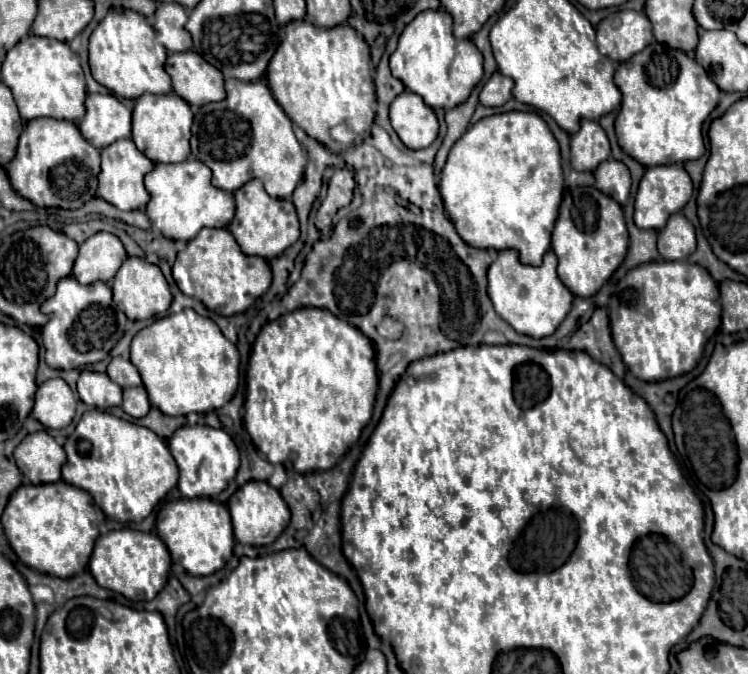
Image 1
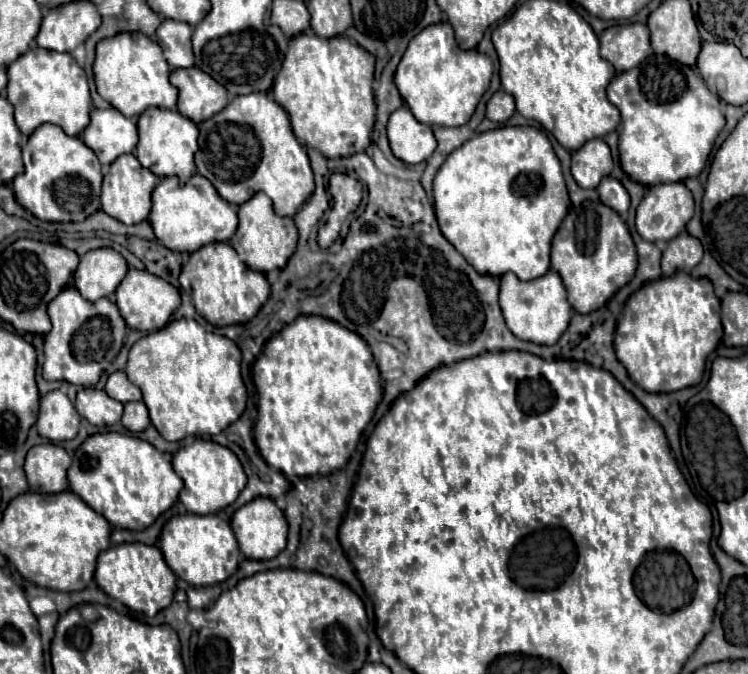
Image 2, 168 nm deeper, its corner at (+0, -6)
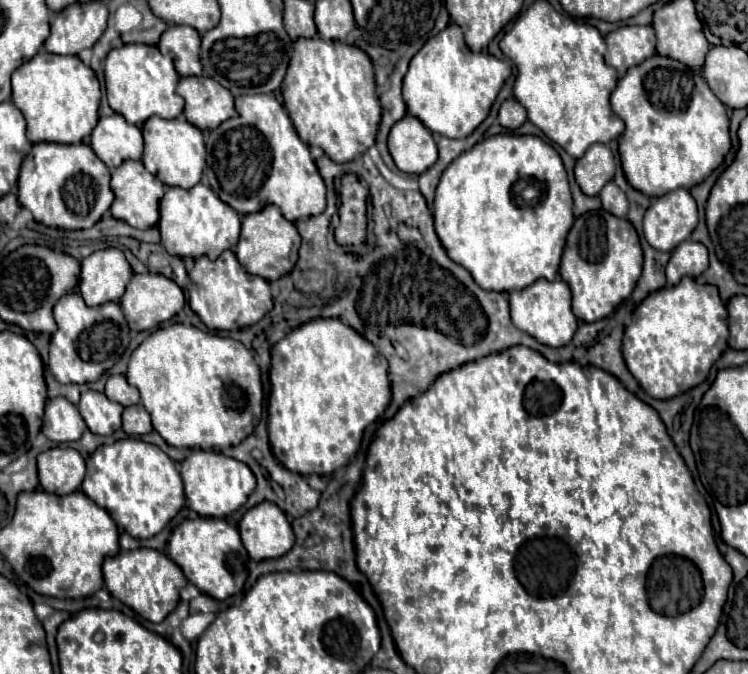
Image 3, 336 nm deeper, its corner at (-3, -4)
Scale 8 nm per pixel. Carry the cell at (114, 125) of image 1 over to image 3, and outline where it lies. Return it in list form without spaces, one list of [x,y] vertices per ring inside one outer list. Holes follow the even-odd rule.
[[[116,113],[100,117],[90,135],[90,145],[110,169],[116,169],[124,161],[140,161],[144,149],[142,131]]]

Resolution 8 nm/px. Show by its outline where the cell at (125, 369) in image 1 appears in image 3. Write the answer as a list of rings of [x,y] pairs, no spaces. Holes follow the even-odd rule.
[[[112,375],[106,381],[106,397],[110,401],[120,403],[122,407],[130,407],[130,405],[138,405],[140,403],[140,393],[136,387],[132,387],[124,375]]]

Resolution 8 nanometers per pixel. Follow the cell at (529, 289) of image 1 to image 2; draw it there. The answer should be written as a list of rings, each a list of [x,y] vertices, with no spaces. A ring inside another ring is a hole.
[[[549,269],[545,275],[531,279],[531,281],[521,281],[513,273],[503,273],[501,291],[499,291],[499,307],[503,311],[509,331],[515,337],[519,337],[523,341],[539,343],[539,345],[557,343],[557,339],[567,329],[571,313],[573,313],[573,309],[567,301],[567,293],[561,283],[561,277],[553,269]]]

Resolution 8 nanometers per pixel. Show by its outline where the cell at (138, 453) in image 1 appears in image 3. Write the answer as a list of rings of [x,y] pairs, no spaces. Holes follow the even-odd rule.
[[[122,439],[112,445],[102,445],[94,455],[90,455],[86,459],[86,477],[82,481],[82,491],[96,505],[106,509],[122,531],[136,539],[150,539],[158,535],[168,525],[168,521],[184,507],[184,485],[176,463],[156,445],[144,443],[140,439]]]

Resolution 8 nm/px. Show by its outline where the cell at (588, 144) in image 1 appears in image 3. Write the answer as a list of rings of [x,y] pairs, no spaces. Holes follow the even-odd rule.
[[[592,145],[582,159],[576,161],[576,181],[586,195],[598,195],[614,177],[614,157],[608,145]]]

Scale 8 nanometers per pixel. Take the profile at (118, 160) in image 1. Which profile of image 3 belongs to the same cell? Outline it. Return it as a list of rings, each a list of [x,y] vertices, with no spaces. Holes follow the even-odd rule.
[[[126,161],[112,173],[112,191],[114,191],[114,203],[110,207],[112,217],[128,223],[134,229],[150,229],[158,223],[164,185],[152,173],[148,173],[140,161]]]

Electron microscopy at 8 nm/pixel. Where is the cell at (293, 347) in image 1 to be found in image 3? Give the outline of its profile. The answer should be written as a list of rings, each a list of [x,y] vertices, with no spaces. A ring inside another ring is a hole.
[[[312,319],[292,329],[272,349],[272,393],[268,399],[268,433],[276,459],[300,475],[330,475],[348,465],[358,451],[364,429],[382,417],[390,403],[388,363],[358,331],[338,319]]]

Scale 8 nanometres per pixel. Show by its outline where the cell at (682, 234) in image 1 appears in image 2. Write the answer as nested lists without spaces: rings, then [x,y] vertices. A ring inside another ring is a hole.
[[[687,231],[683,235],[677,235],[667,243],[663,257],[661,257],[661,269],[663,275],[673,275],[677,269],[693,269],[703,257],[703,247],[699,239],[691,237]]]

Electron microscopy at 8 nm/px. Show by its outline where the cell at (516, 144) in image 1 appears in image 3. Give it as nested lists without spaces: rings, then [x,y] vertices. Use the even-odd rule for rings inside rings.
[[[502,133],[474,145],[446,167],[434,197],[434,227],[446,255],[468,269],[482,289],[510,293],[536,279],[554,281],[558,277],[566,235],[574,223],[572,207],[566,169],[554,147],[534,135]]]

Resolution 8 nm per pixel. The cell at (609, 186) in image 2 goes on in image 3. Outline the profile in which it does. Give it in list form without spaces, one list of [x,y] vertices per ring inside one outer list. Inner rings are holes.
[[[614,181],[606,183],[598,197],[602,201],[602,209],[606,209],[608,213],[614,213],[616,217],[626,217],[626,213],[628,213],[628,199],[626,199],[624,191]]]

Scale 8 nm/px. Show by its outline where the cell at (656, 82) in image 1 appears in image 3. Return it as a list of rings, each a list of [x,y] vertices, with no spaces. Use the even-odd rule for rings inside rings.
[[[654,55],[642,65],[630,69],[612,91],[610,103],[612,111],[626,123],[626,131],[620,137],[620,161],[624,175],[628,183],[646,197],[662,197],[662,193],[670,193],[680,187],[690,189],[702,183],[714,169],[724,163],[724,157],[732,149],[730,119],[722,101],[714,97],[712,89],[706,85],[698,71],[670,57]]]

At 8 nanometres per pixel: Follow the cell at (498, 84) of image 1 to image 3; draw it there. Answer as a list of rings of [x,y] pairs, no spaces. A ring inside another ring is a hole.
[[[506,99],[498,113],[498,123],[510,131],[518,129],[526,121],[526,109],[516,99]]]

